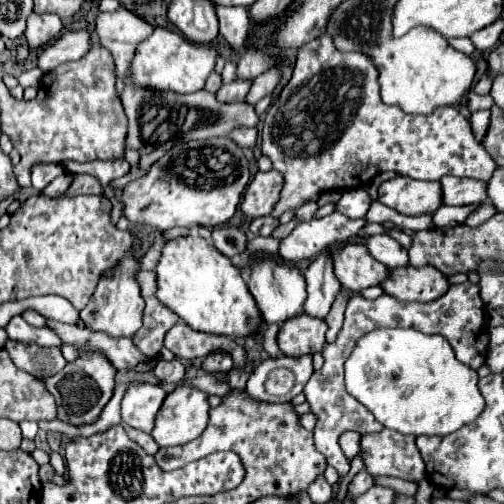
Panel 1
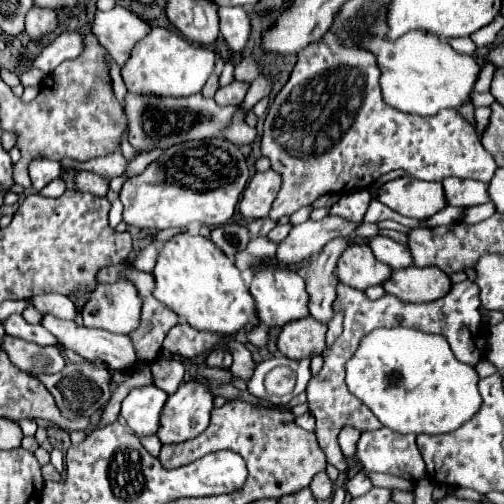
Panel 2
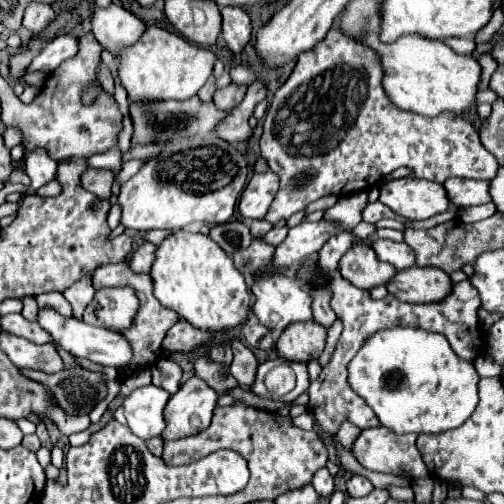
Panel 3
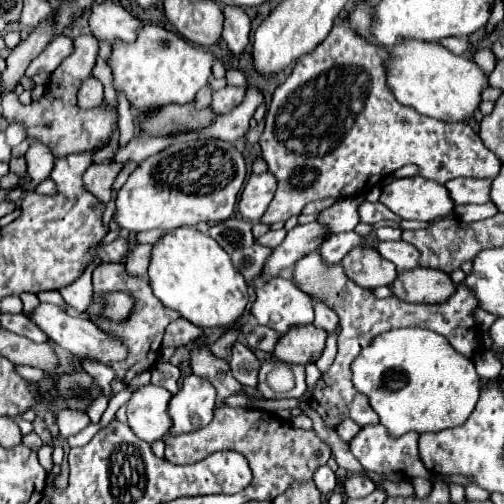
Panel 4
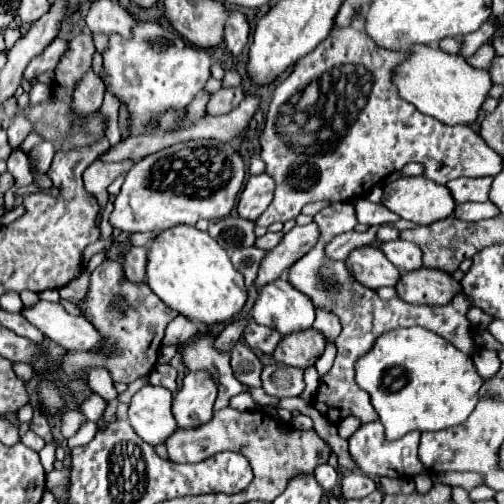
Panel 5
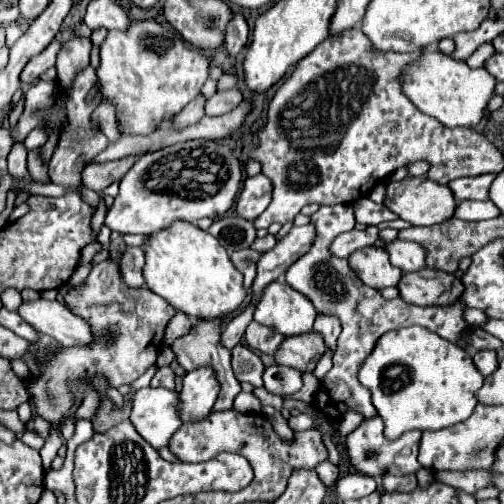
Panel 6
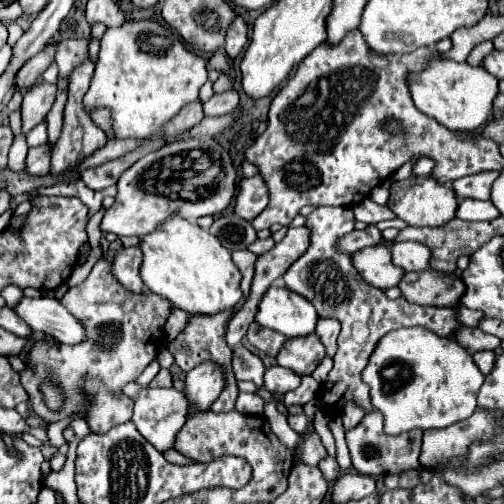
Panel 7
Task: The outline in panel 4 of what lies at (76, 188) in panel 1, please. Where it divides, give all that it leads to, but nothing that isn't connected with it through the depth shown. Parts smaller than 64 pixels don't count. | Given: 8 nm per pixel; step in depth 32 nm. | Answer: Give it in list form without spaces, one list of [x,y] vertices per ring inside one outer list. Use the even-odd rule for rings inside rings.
[[[92,164],[84,172],[86,190],[92,192],[96,198],[100,198],[102,204],[106,204],[112,198],[110,186],[122,168],[124,168],[122,164]]]

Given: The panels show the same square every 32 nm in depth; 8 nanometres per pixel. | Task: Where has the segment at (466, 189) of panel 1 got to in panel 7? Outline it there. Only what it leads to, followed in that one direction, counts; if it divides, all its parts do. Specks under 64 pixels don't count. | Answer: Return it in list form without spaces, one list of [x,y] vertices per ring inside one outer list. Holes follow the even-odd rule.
[[[478,172],[476,176],[464,176],[460,180],[454,180],[452,188],[460,200],[462,198],[490,200],[490,188],[498,176],[500,172]]]

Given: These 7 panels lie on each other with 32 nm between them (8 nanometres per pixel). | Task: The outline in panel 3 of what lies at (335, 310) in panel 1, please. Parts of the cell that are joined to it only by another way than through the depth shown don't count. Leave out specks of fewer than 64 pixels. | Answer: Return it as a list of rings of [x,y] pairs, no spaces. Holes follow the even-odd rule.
[[[336,320],[334,322],[334,326],[330,328],[327,332],[326,346],[318,360],[320,360],[320,366],[324,368],[326,364],[328,364],[328,360],[330,360],[331,355],[334,352],[336,343],[338,341],[338,336],[342,333],[342,324],[340,324],[340,320]]]

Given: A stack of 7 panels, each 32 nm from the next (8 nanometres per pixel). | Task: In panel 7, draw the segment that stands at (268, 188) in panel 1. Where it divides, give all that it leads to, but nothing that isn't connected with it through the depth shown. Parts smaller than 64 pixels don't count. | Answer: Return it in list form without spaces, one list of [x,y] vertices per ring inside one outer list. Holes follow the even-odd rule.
[[[256,174],[252,178],[242,178],[238,182],[236,202],[234,202],[234,214],[238,214],[244,220],[254,220],[268,204],[268,188],[264,180]]]

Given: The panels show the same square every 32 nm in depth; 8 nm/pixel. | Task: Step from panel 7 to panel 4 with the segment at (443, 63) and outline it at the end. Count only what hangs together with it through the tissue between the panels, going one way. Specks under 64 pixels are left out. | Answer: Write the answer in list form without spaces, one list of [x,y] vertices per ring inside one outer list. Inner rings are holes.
[[[408,40],[386,50],[392,54],[388,86],[392,88],[398,102],[412,106],[424,116],[432,116],[444,122],[468,122],[474,118],[474,112],[482,102],[480,94],[488,88],[488,76],[470,58],[456,56],[440,44],[418,40]]]

